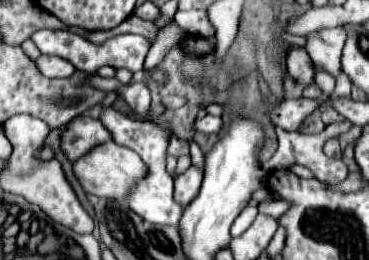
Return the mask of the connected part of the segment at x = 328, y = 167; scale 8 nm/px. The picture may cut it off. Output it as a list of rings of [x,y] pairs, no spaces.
[[[343,120],[341,124],[329,124],[323,132],[319,132],[319,134],[301,134],[301,132],[287,132],[287,130],[283,130],[283,128],[277,128],[277,138],[279,138],[279,148],[277,148],[277,152],[273,154],[273,158],[269,160],[269,162],[265,162],[263,166],[265,166],[265,170],[281,170],[281,168],[289,168],[289,166],[293,166],[293,164],[303,164],[303,166],[307,166],[313,174],[315,174],[315,178],[317,180],[321,180],[321,182],[325,182],[325,184],[341,184],[345,178],[347,178],[347,174],[349,174],[349,170],[347,170],[347,166],[343,164],[343,160],[333,160],[333,158],[327,158],[325,154],[323,154],[323,144],[329,140],[329,138],[333,138],[333,136],[340,136],[343,132],[347,132],[349,128],[351,128],[353,124],[351,122],[347,122],[347,120]]]

